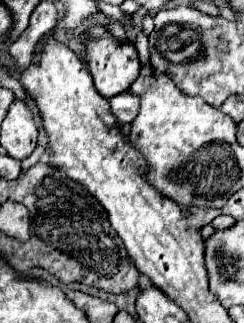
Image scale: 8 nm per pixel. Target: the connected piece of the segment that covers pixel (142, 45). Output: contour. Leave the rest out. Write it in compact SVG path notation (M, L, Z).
M140 32L138 36L136 36L136 50L138 50L138 54L140 54L140 60L142 60L142 64L148 64L148 38L146 38L146 34L144 32Z

